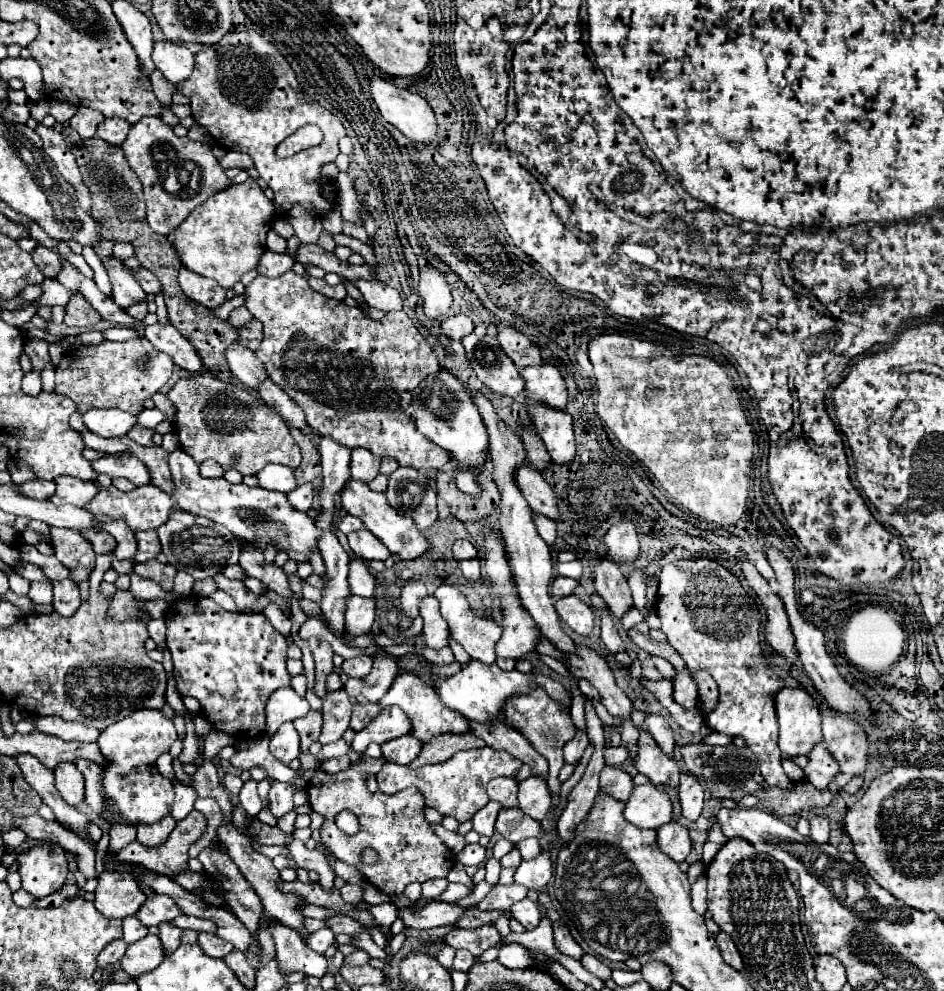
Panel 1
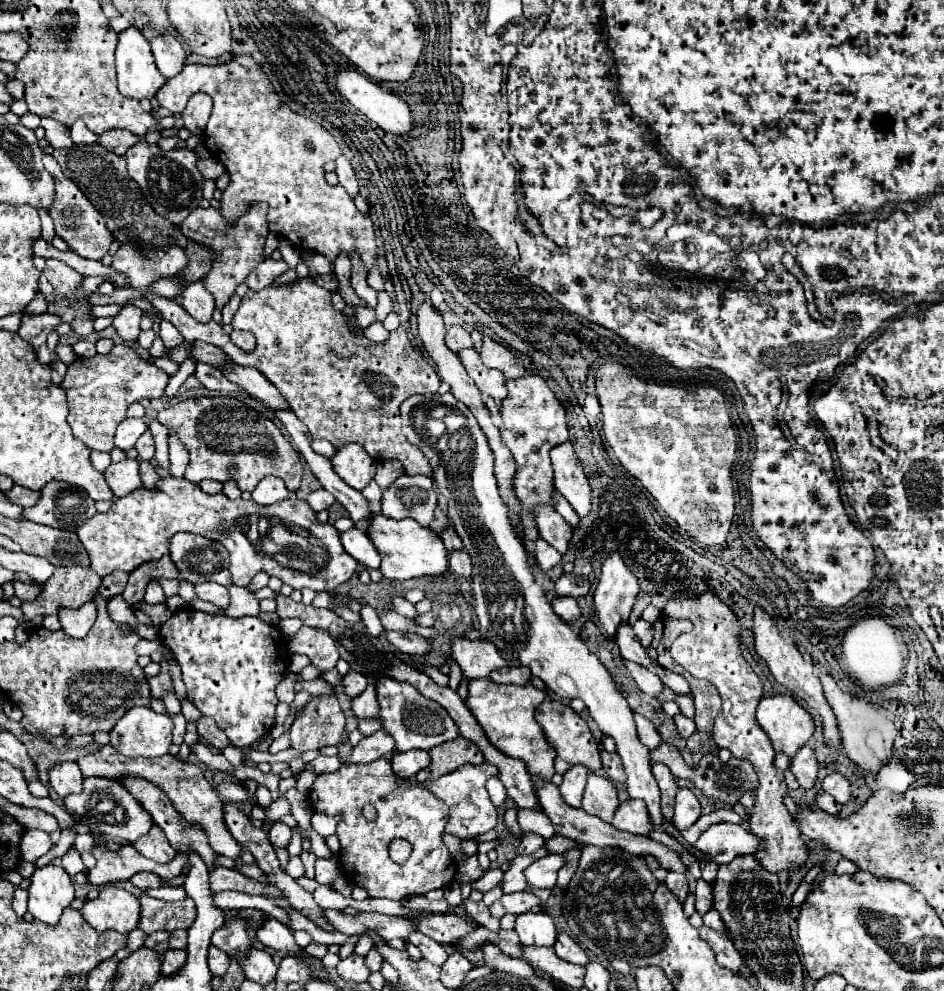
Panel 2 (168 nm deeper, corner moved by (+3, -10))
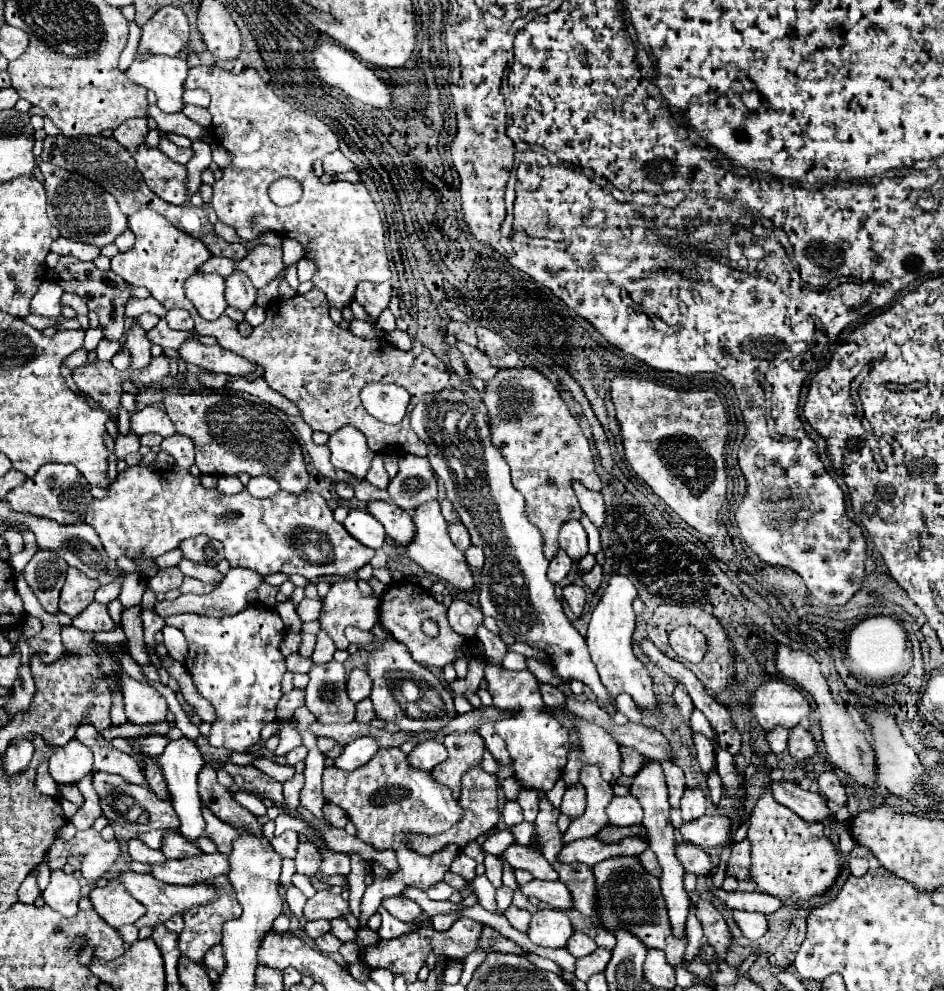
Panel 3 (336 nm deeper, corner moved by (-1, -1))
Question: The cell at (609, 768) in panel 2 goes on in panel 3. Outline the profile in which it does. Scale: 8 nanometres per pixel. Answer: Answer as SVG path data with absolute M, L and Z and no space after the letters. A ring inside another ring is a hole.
M622 747L622 773L628 777L634 777L640 769L640 765L644 765L644 761L648 761L648 757L644 757L642 753L638 753L636 749L628 749Z

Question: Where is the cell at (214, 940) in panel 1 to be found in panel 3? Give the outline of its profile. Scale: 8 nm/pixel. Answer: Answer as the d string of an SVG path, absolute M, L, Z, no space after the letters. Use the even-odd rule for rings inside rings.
M214 945L214 947L206 953L204 965L206 965L208 969L214 969L216 973L224 971L224 951L222 951L222 945Z

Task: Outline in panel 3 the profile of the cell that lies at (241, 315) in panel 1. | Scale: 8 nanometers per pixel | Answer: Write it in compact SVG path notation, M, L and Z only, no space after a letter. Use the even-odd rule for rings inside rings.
M160 319L158 325L154 327L154 329L150 329L150 331L146 331L146 337L148 337L148 341L150 343L156 343L156 345L160 345L162 349L178 349L190 335L194 335L194 333L180 333L180 331L174 331L174 329L170 329L168 325L166 325L165 319Z

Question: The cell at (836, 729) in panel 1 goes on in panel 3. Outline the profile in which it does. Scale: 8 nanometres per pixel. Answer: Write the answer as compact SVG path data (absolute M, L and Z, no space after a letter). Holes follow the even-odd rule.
M824 771L818 779L820 793L834 805L844 805L846 803L846 791L840 783L840 779L832 771Z

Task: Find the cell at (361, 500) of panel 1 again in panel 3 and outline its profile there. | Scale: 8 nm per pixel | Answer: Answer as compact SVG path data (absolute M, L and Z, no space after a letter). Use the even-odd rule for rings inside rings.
M428 501L428 503L420 505L412 519L414 519L414 525L416 525L416 537L414 537L412 545L400 547L406 553L406 557L412 559L414 563L418 563L430 575L436 575L436 577L444 579L446 581L446 593L474 591L476 589L476 579L474 579L466 559L464 559L464 553L460 553L454 547L454 543L450 541L446 521L444 521L444 517L440 513L440 503L438 501Z

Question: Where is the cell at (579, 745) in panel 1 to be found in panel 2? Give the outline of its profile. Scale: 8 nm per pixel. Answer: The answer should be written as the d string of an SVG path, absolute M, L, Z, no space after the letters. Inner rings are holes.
M572 766L572 770L564 774L564 782L560 784L560 794L564 802L568 802L568 806L576 806L576 808L580 806L586 786L586 776L588 770L584 770L584 766Z

